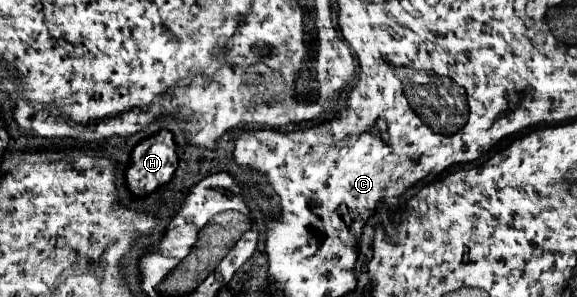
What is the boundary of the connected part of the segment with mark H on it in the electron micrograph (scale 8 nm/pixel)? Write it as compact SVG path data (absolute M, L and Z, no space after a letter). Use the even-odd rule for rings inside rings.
M160 130L134 148L132 162L126 170L128 188L136 196L150 194L172 178L176 166L178 154L174 134L170 130Z

